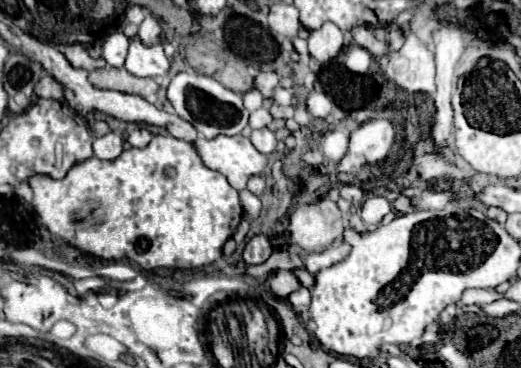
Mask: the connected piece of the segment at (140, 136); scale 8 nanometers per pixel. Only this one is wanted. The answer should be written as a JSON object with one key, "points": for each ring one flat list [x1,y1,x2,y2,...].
{"points":[[134,129,130,135,128,135,128,143,132,145,132,147,146,147,148,143,150,143,150,139,152,139,152,135,148,133,148,129]]}

